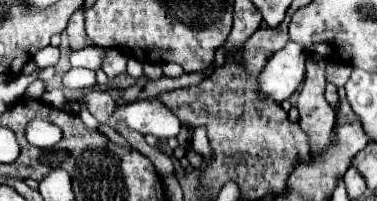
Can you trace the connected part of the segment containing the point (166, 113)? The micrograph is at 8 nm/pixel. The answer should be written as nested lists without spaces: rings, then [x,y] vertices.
[[[158,98],[122,104],[108,124],[114,126],[120,120],[140,134],[160,134],[158,130],[164,130],[164,138],[170,138],[180,132],[180,120]]]

